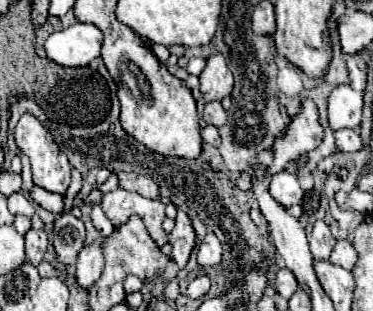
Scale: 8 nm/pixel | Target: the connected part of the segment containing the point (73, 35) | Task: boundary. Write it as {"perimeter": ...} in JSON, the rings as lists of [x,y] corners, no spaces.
{"perimeter":[[[77,22],[65,30],[53,32],[45,42],[45,50],[53,62],[77,68],[87,66],[99,56],[101,42],[103,34],[97,26]]]}

